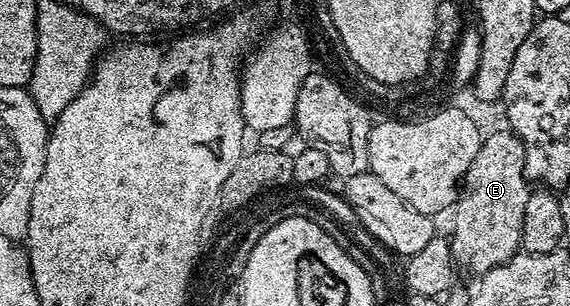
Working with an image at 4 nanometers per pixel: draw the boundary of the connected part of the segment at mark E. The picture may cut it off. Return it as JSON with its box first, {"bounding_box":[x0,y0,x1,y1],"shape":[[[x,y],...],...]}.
{"bounding_box":[449,132,532,278],"shape":[[[491,132],[483,136],[483,145],[477,150],[477,158],[469,166],[467,175],[461,181],[458,200],[453,205],[455,229],[449,232],[451,253],[456,269],[472,272],[475,278],[484,276],[489,270],[513,258],[521,248],[521,230],[525,218],[525,202],[529,202],[532,189],[525,174],[525,146],[514,132]]]}

